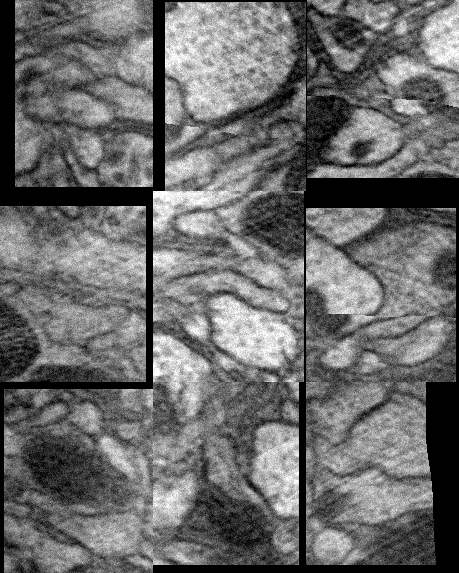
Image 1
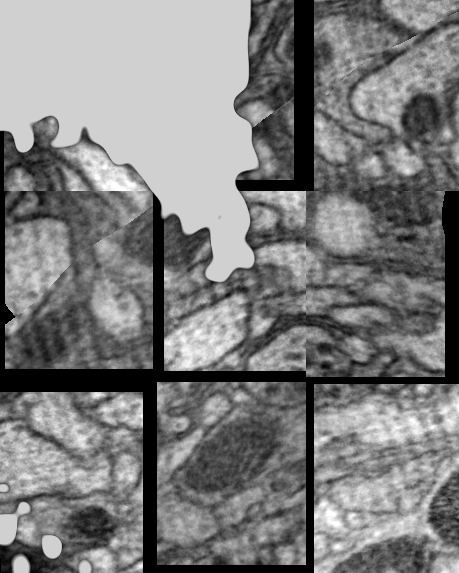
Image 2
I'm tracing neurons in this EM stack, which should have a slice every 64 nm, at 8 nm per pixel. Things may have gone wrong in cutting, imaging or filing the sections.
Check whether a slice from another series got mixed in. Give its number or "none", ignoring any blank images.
none

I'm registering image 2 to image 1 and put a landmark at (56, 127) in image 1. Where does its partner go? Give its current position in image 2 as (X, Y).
(403, 338)

